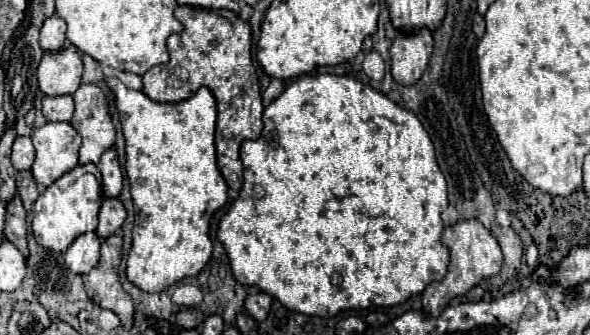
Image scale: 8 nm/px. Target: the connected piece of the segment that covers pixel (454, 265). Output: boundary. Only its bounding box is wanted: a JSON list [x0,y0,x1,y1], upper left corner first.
[422,220,502,318]

